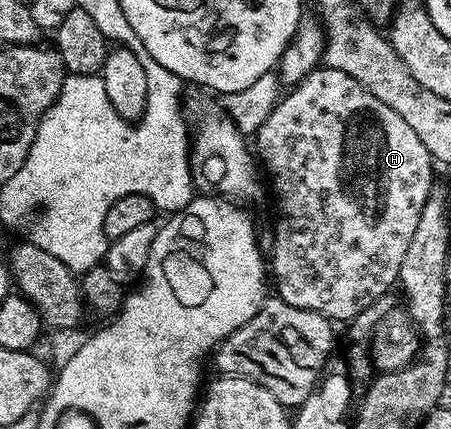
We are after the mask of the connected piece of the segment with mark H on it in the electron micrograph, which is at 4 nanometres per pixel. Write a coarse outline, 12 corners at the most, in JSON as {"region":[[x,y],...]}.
{"region":[[317,66],[254,132],[286,305],[397,286],[434,189],[414,129]]}

